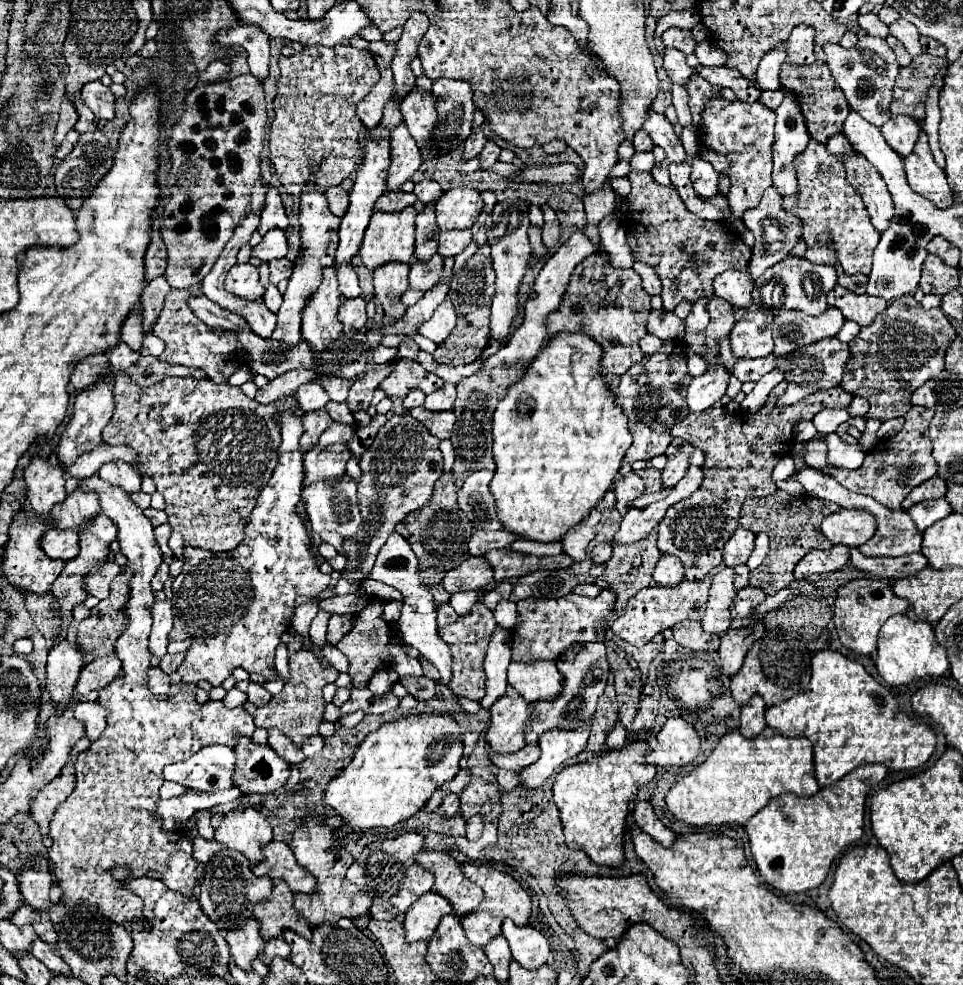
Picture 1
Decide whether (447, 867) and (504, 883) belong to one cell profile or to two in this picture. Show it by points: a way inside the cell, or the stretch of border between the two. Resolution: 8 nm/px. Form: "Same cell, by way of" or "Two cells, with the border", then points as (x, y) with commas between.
Two cells, with the border (459, 917), (471, 912), (471, 909), (476, 909), (483, 900), (482, 887), (479, 887), (477, 883), (473, 883), (462, 872), (460, 860)

